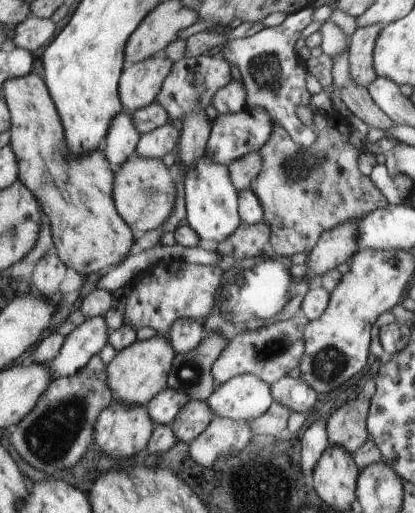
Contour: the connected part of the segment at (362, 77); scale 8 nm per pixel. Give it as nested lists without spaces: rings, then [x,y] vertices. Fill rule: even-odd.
[[[379,23],[358,26],[350,37],[347,55],[349,74],[352,81],[365,88],[377,76],[373,68],[372,52],[382,28],[383,25]]]

